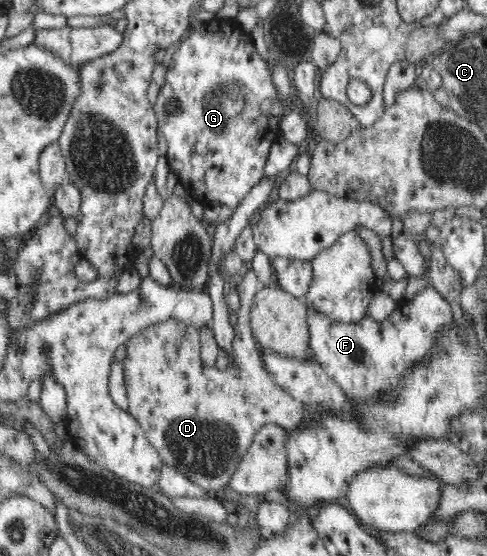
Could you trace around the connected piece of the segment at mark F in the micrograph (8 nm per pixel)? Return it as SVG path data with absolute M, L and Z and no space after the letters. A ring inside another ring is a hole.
M431 284L413 299L397 302L391 316L381 322L367 315L359 322L346 323L333 320L315 311L313 307L306 308L305 311L310 330L310 347L315 361L343 389L349 399L367 399L367 401L394 399L400 389L402 376L415 365L426 361L436 351L434 348L440 334L453 323L450 304Z

